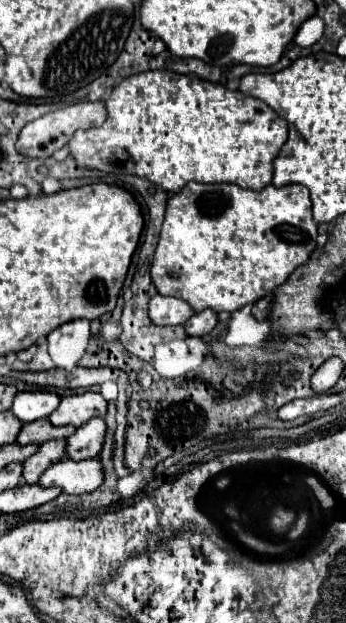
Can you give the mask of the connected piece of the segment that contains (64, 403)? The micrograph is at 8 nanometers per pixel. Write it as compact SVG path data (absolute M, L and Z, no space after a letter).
M87 391L83 395L69 395L61 399L61 405L49 415L49 421L55 427L73 425L79 427L91 417L103 417L107 411L107 401L101 393Z

